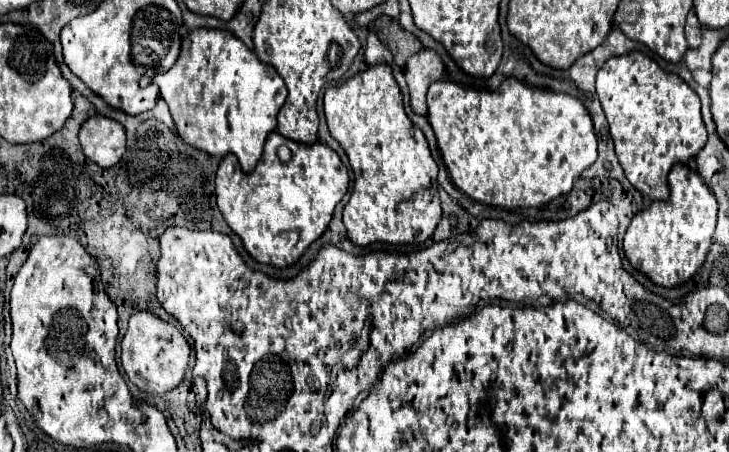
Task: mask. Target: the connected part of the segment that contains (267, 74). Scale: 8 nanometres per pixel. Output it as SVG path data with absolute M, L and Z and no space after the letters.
M221 29L191 31L181 43L181 53L175 65L169 71L153 77L153 83L157 83L161 97L169 105L177 133L185 143L211 155L225 157L233 153L247 173L255 169L263 151L263 143L269 133L275 131L277 113L287 99L287 87L279 73L273 67L261 63L259 57L249 51L243 41L233 37L233 33Z

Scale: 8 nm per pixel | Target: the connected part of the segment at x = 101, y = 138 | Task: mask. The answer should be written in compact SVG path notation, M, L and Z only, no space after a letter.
M93 115L79 133L85 155L99 167L113 167L125 153L125 129L115 119Z

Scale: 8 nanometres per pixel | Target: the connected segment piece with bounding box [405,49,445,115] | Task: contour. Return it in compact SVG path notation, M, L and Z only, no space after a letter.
M421 49L417 55L411 55L405 65L405 79L411 93L411 109L417 115L427 115L425 93L433 81L439 81L443 75L443 61L431 49Z

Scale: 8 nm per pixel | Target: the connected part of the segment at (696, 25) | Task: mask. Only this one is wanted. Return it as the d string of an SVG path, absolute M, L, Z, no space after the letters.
M689 11L689 15L687 15L685 33L687 33L689 47L699 47L701 45L701 23L697 21L697 17L695 17L693 11Z

